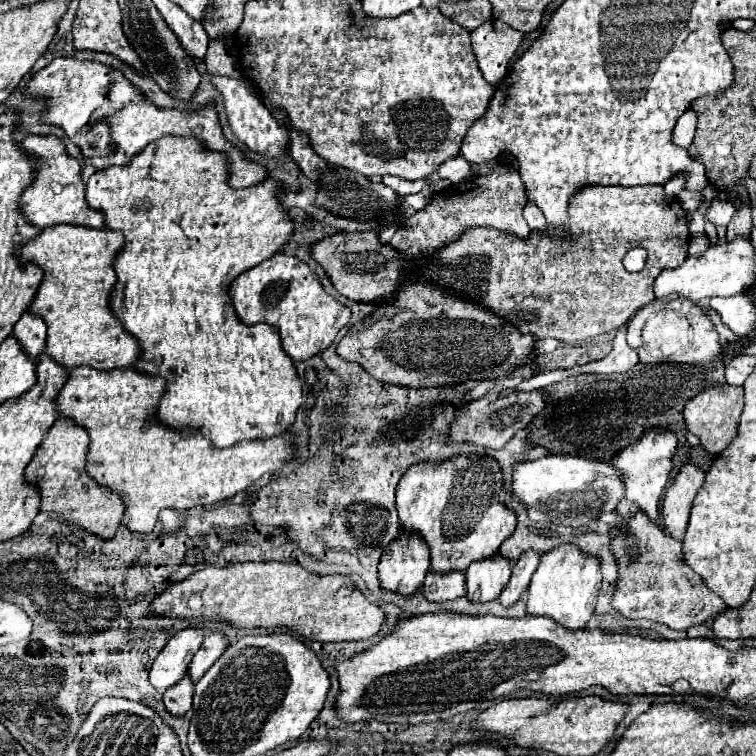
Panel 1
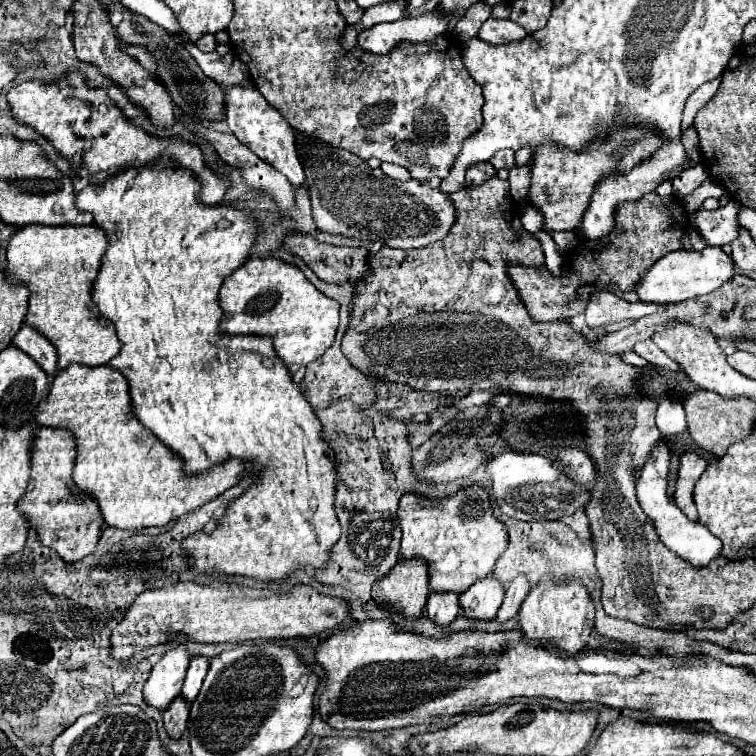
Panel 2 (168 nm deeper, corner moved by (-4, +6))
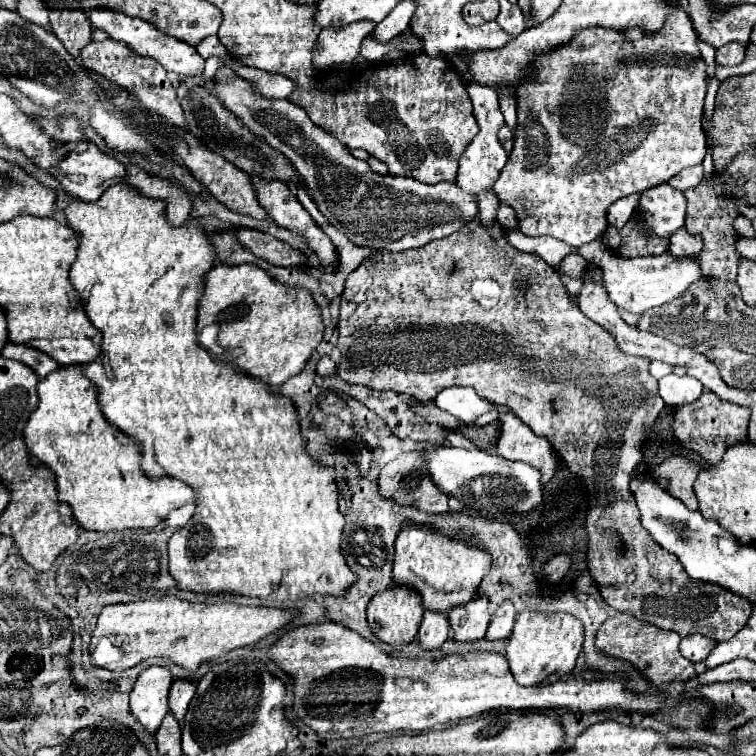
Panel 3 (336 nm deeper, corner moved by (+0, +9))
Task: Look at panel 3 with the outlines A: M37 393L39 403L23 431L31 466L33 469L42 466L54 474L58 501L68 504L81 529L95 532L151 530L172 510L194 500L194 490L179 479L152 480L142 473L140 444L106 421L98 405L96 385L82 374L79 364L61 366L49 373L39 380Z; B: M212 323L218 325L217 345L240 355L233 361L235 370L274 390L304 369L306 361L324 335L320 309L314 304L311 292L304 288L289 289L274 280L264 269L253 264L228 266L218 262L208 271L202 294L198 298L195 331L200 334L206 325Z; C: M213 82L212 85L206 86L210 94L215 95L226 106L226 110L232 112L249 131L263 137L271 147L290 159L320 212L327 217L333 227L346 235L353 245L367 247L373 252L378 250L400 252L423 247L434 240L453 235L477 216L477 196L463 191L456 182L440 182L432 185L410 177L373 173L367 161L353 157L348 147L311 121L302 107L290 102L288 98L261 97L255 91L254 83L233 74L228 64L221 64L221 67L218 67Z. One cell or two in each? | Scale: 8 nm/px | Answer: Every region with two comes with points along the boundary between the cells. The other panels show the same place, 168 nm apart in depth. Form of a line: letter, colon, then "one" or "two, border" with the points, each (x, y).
A: one
B: one
C: one

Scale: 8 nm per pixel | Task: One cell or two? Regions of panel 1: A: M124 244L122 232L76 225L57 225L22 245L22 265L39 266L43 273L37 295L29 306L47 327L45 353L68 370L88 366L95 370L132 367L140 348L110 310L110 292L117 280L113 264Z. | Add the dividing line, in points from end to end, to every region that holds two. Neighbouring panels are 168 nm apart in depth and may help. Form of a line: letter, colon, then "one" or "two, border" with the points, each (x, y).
A: one

